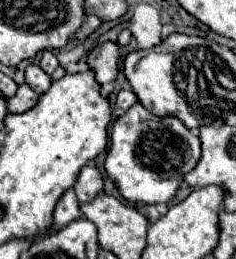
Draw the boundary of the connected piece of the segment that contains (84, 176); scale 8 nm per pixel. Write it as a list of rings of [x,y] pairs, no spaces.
[[[86,165],[76,181],[76,195],[80,203],[92,201],[104,189],[104,179],[94,165]]]

